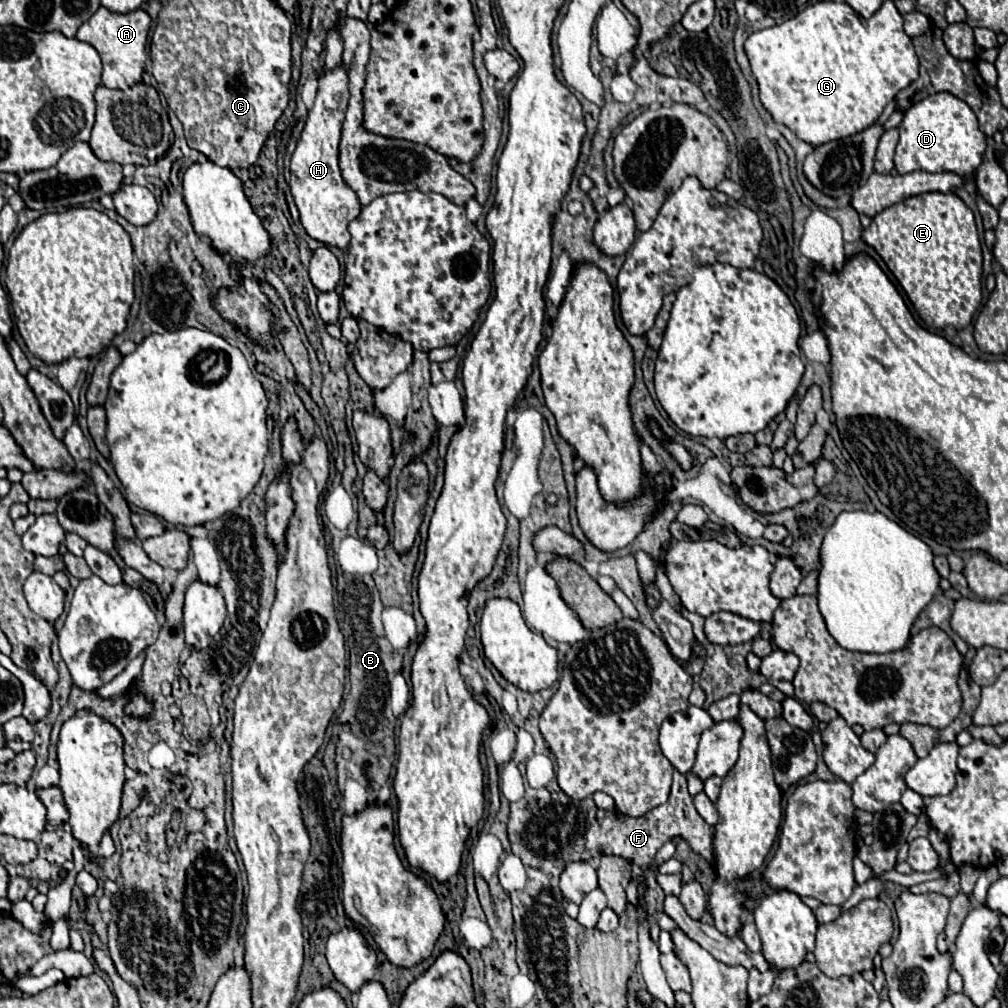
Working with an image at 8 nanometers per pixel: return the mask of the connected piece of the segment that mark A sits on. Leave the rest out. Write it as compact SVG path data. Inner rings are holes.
M101 6L77 32L77 40L83 40L91 44L101 60L103 60L103 86L107 88L119 88L127 90L129 86L141 82L141 74L145 70L145 60L147 60L147 36L149 36L149 26L151 18L145 10L133 10L127 14L111 12L105 6Z

